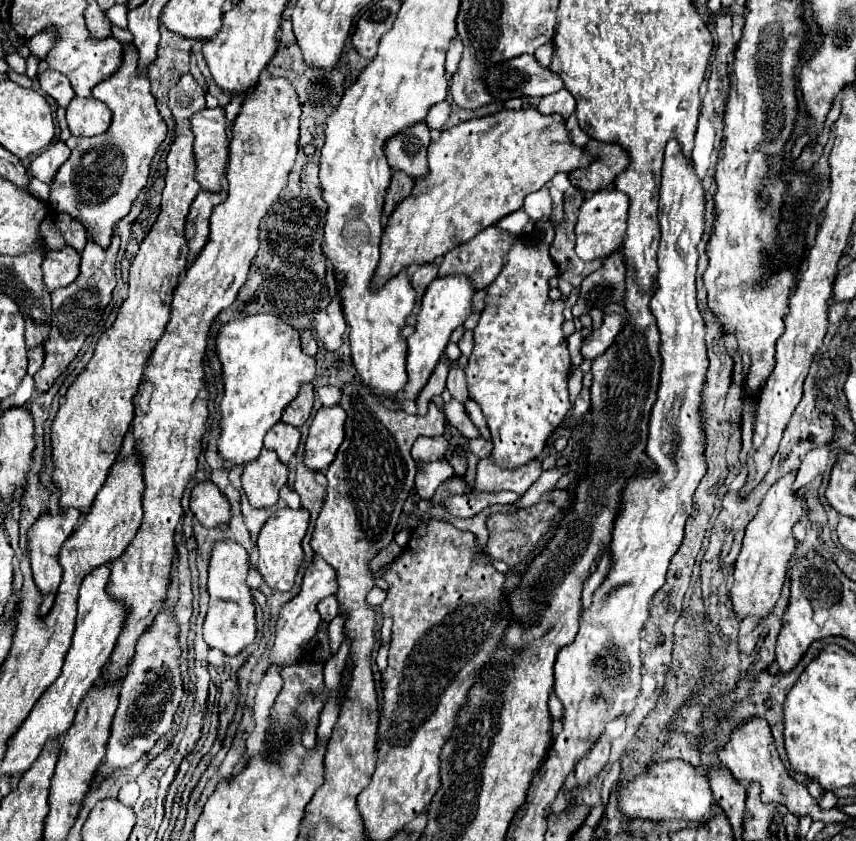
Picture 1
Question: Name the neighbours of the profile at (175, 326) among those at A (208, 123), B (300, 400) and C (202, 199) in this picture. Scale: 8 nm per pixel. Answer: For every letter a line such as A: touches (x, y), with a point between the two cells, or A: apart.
A: touches (227, 157)
B: apart
C: touches (209, 224)

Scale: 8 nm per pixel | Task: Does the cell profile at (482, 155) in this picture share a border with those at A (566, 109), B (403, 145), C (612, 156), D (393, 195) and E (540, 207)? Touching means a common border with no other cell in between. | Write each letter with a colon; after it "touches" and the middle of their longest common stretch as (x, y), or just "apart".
A: touches (548, 115)
B: touches (426, 163)
C: touches (584, 166)
D: touches (399, 201)
E: touches (531, 193)

